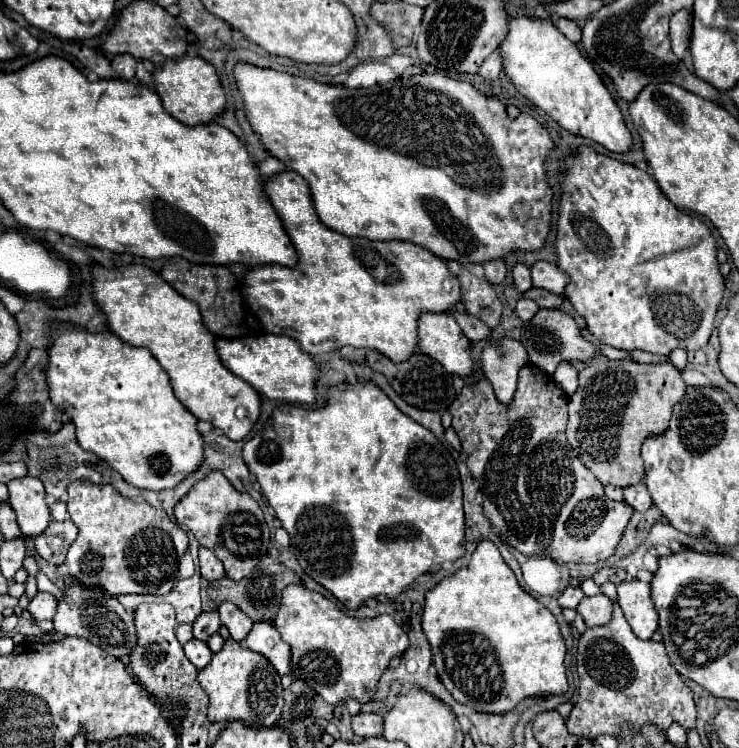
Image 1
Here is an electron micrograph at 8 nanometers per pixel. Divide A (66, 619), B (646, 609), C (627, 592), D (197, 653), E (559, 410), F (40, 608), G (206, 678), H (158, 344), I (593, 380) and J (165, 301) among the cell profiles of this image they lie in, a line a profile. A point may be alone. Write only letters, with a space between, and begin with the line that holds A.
A
B C
D
E
F
G
H J
I

